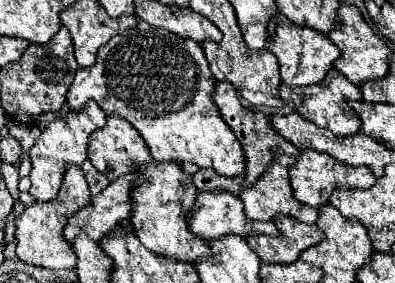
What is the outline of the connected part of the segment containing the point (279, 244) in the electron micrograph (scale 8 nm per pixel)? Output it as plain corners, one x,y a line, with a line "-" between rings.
276,214
274,224
280,230
280,236
248,234
248,246
260,256
262,262
290,264
300,258
300,252
316,246
324,240
324,232
316,224
304,224
292,216

